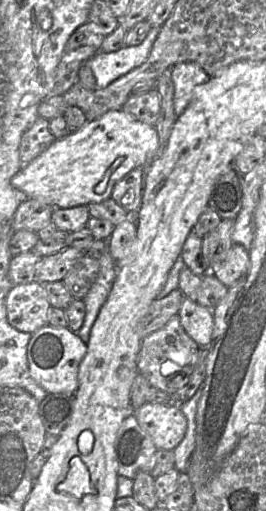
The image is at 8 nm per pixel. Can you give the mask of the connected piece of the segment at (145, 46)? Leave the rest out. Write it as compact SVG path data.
M152 27L147 37L140 45L131 47L123 46L122 48L113 52L98 52L93 57L84 62L91 68L95 77L97 88L103 89L107 87L114 80L142 65L148 58L159 31L160 27Z

